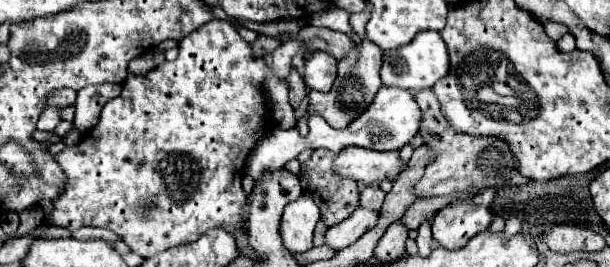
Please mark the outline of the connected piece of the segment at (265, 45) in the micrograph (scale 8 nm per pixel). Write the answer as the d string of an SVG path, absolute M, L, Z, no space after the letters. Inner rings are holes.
M260 35L258 41L252 43L252 49L256 55L264 55L264 53L270 53L274 51L282 41L278 37L266 37L266 35Z

